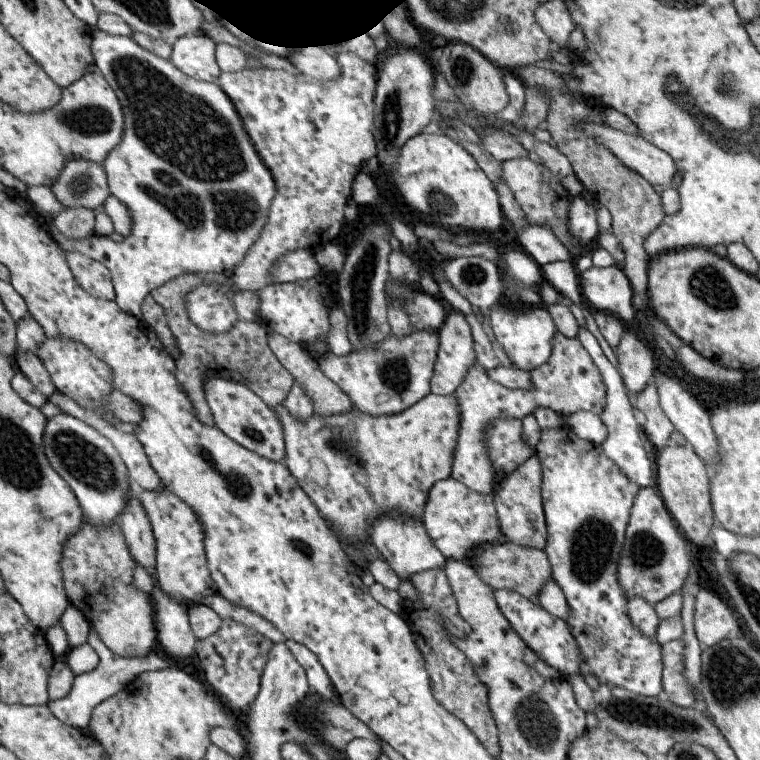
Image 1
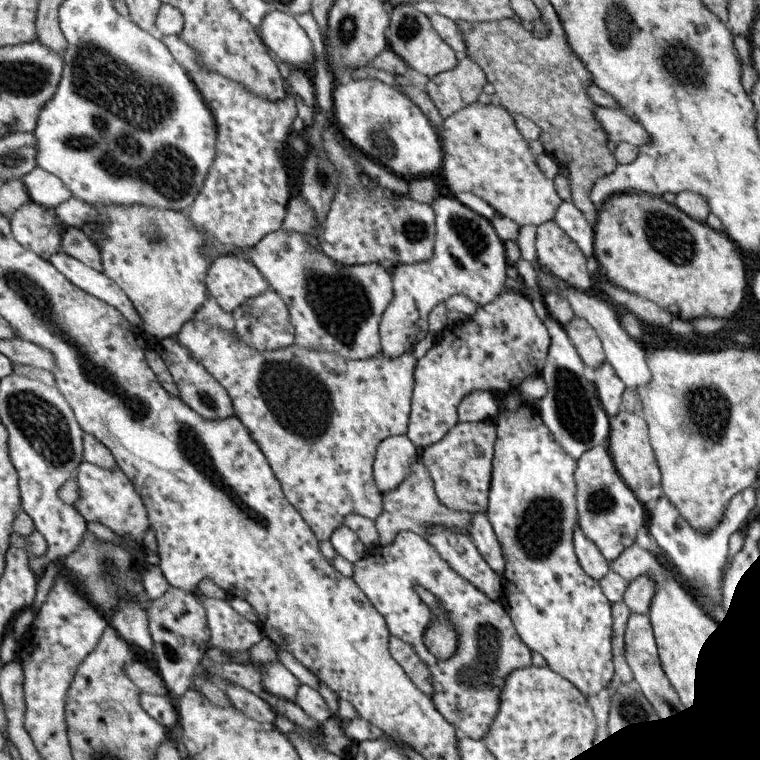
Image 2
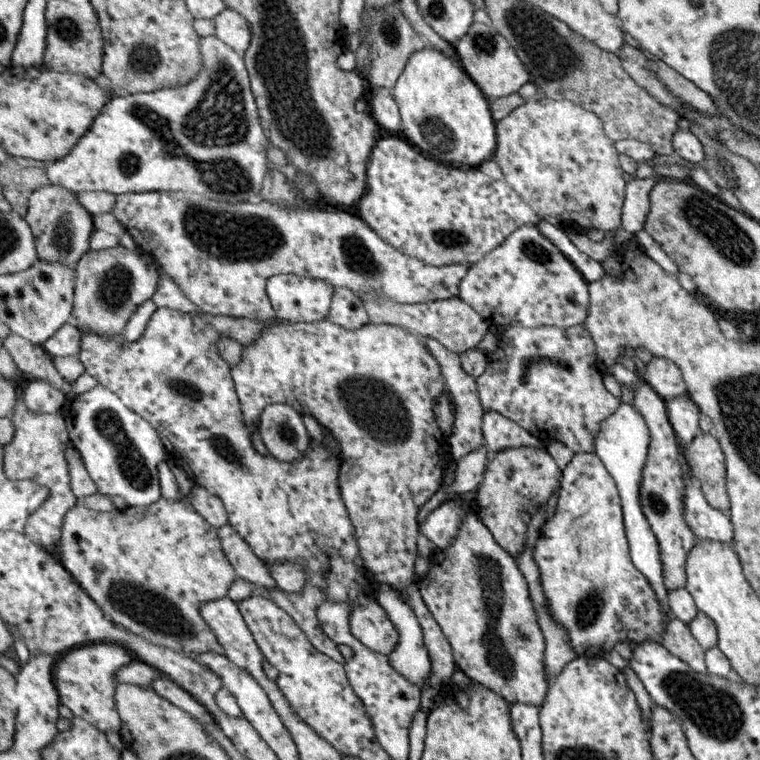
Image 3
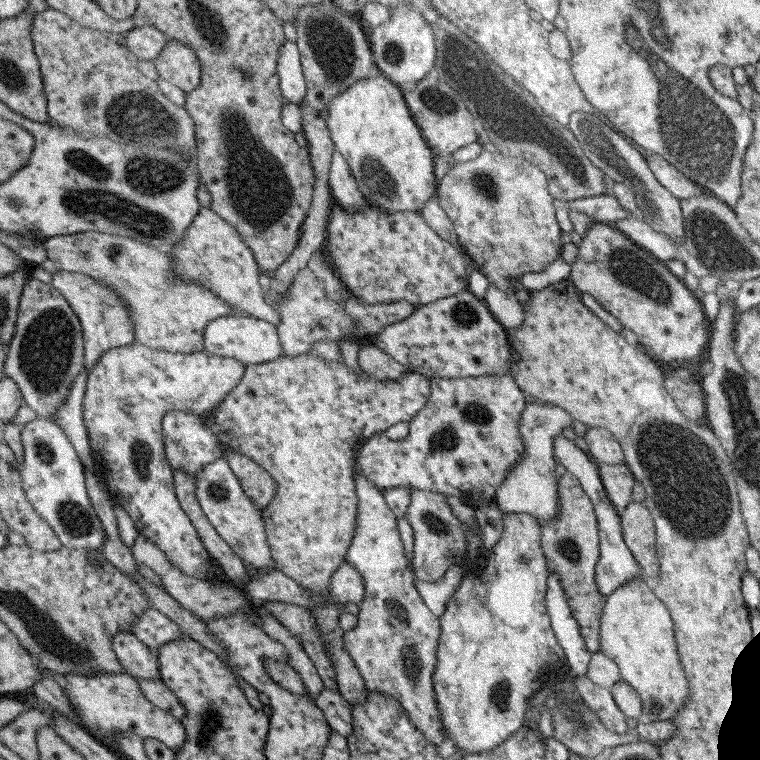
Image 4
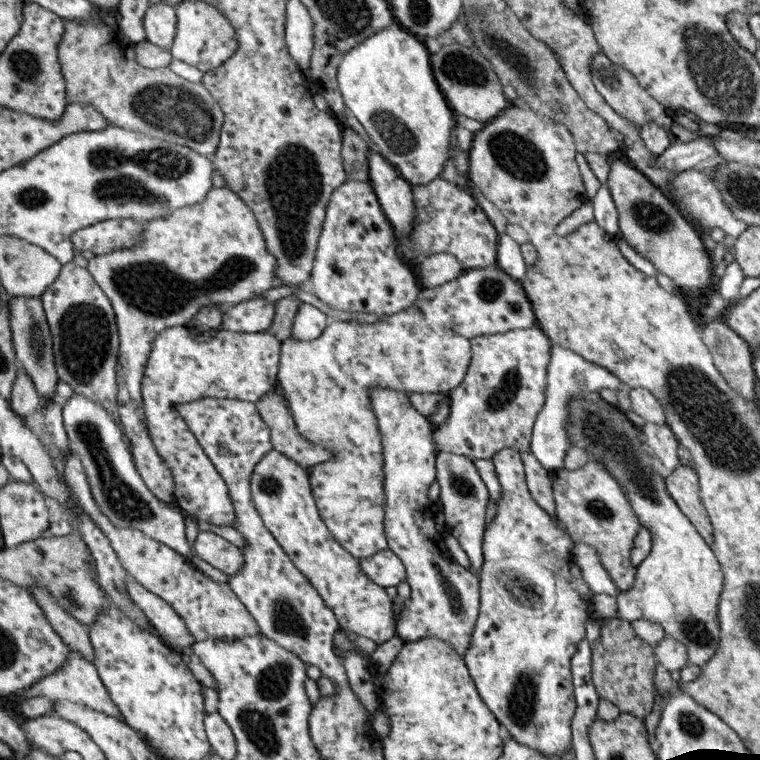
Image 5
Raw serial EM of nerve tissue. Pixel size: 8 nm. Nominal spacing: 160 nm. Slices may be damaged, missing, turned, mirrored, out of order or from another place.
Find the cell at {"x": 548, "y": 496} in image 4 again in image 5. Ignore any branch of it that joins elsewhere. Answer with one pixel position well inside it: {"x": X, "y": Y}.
{"x": 570, "y": 377}

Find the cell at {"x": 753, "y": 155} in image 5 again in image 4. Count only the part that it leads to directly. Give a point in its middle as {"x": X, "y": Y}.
{"x": 680, "y": 187}

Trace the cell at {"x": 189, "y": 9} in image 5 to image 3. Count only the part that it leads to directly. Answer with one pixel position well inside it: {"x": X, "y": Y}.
{"x": 231, "y": 27}

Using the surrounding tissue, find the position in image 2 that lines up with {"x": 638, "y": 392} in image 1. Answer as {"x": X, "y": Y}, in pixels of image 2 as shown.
{"x": 587, "y": 351}

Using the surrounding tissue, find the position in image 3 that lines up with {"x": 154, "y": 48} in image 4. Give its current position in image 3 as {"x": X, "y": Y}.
{"x": 205, "y": 4}

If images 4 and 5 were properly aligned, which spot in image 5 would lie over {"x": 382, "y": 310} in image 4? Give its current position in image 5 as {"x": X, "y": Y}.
{"x": 415, "y": 280}

